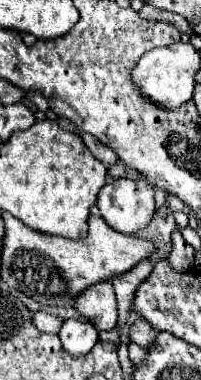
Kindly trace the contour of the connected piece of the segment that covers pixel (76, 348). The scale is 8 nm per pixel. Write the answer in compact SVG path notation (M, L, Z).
M66 319L60 327L58 337L60 337L66 353L80 357L80 355L86 355L96 345L98 331L94 329L94 325L90 321Z

